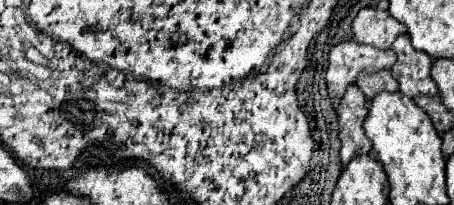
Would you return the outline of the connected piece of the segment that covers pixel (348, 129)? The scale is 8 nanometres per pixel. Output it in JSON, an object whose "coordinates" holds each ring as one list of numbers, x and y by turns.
{"coordinates":[[348,86,344,98,338,104,338,124,340,124,340,160,346,166,352,158,370,154,372,144,364,134,364,120,368,116,366,98,360,94,358,86]]}

